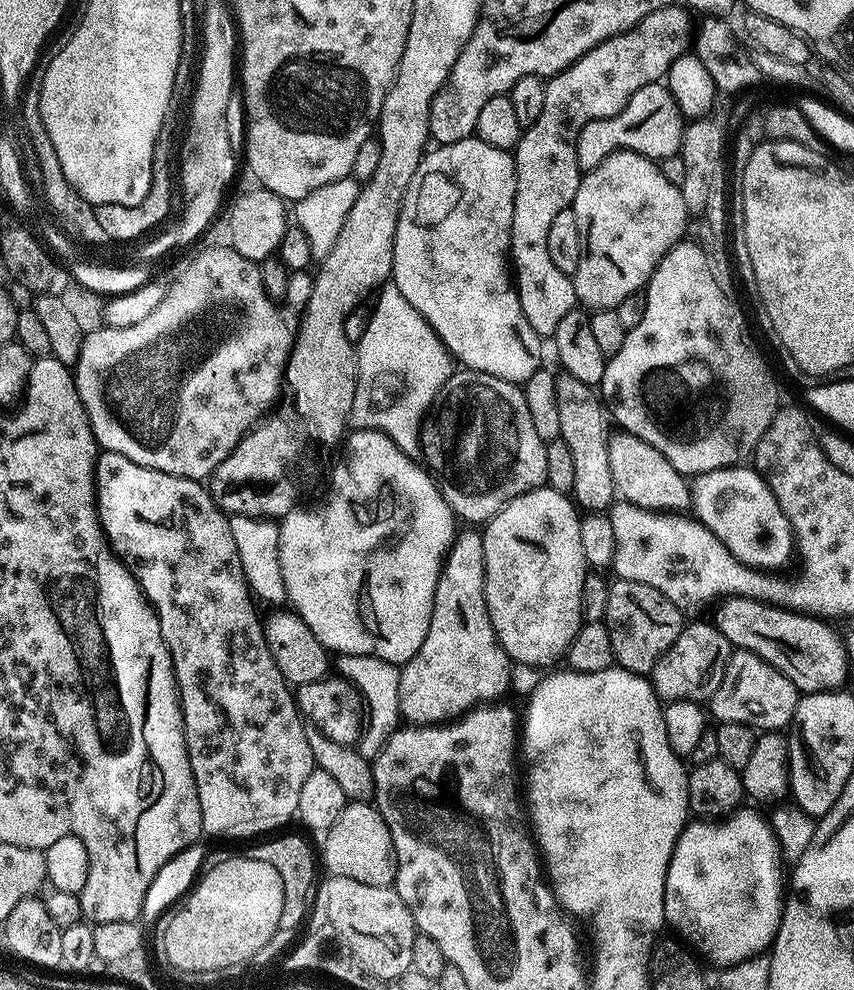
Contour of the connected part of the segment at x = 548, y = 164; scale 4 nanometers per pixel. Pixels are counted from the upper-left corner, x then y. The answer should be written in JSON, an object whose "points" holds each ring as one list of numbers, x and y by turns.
{"points":[[679,6,654,10,646,14,629,30,609,40,602,41,598,46,575,60,569,68,563,68,546,83,546,103,542,106,542,114,538,114,538,122,523,129,520,141,517,142,514,155,516,158,516,189,514,190,514,218,512,219,512,247,510,249,510,264,514,269,514,283,516,293,522,306,522,314,526,314,526,322,541,338,550,338,554,330,558,330,558,322,570,314,570,310,577,307,576,287,572,284,572,277,562,274,554,262,550,262,550,250,546,246,546,234,550,226,562,210,571,208,574,198,578,194,578,186,582,169,578,162,576,139,586,126,595,120,610,118,642,90,642,86,663,81,668,70,679,56,685,55,690,48,690,30,688,32,689,13,683,12]]}

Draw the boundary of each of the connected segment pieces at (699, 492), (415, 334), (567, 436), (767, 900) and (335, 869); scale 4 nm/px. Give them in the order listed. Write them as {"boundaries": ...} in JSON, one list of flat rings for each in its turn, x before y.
{"boundaries":[[[733,466,703,472,691,481,691,511,747,568,778,570,794,556,794,535,778,498,755,467]],[[385,283,375,293,374,299,376,305,372,308,372,316,370,312,362,338,355,345,356,389,350,424,353,429,373,428,378,432,384,432,402,454,406,454,411,460,419,461,422,456,420,423,423,420,425,423,438,390,442,390,444,383,452,377,454,357,436,337,436,331,424,321,423,314,414,310,414,306,406,302,406,298,402,298,402,290,398,290,396,284]],[[562,374,556,379,558,390,558,415,560,419,560,439,570,447,573,455,574,486,572,496,575,503,592,514,607,511,616,498,613,474,610,471,608,437,606,430,606,414,603,403,595,389,573,376]],[[747,806,741,807,732,813,729,818,721,822,709,822,703,818,693,819,684,825,682,834,674,846,674,854,670,858,670,866,666,874,666,886,664,887,664,919,669,929,673,928,677,937,683,938,705,961,712,964,727,966,748,960,751,956,759,955,776,938,776,931,780,925,780,915,784,912,784,896,782,888,780,892,780,864,782,865,780,848,776,845,776,835,772,833,771,823,764,820,756,812,751,812]],[[353,800,345,803,342,814,338,814,338,822,334,822,334,826,330,826,328,832,323,833,322,840,324,840,324,860,322,856,322,864,329,869,327,870,331,875,341,876,342,878,354,878,357,882,365,883,366,886,374,887,389,887,395,881,396,878,396,855,394,854,394,846,392,845,392,839,390,838,390,830,386,826,386,822,382,818,382,814,376,809,375,803,365,802,364,800]]]}

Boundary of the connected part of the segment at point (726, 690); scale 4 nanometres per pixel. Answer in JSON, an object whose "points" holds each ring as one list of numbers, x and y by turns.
{"points":[[736,650,733,651,730,662,726,664,726,674,722,674,718,690,714,690,710,712,721,724,738,722,761,733,775,732,787,729,791,725,792,715,800,697,801,693,797,692,794,682,790,682,786,674,774,670,770,662,758,658,758,654,753,652]]}

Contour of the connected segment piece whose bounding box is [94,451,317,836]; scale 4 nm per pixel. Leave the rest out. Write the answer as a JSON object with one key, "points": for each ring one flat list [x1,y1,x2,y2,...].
{"points":[[101,451,97,455,94,489,94,507,103,535,106,537,107,546,125,565,140,564,134,568,134,577,140,591,156,612,162,638,172,659,172,669,176,675,176,692,180,696,180,713,184,715,186,750,190,758,190,770,194,774,194,782,198,790,203,831,207,835,209,832,212,836,256,836,259,832,272,834,283,829,280,827,290,823,297,815,302,785,317,767,306,740,306,733,303,729,304,720,300,715,300,709,296,707,293,689,278,670,264,637,264,624,261,618,259,620,256,617,258,604,240,566,238,550,234,546,234,534,230,534,228,516,221,512,212,498,211,491,201,481,187,480,181,476,166,474,162,470,138,466,138,462,130,462,130,458,122,458,122,454,113,452]]}

